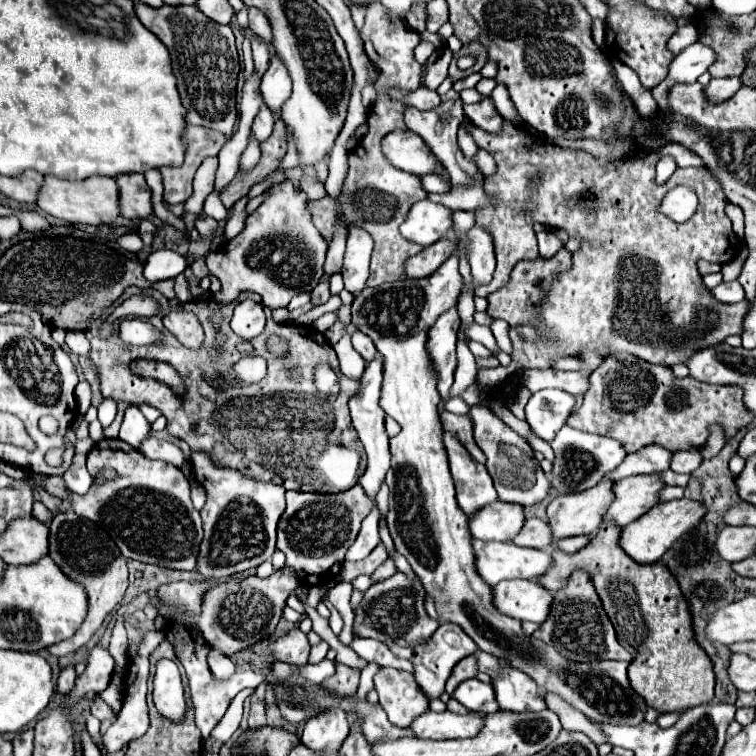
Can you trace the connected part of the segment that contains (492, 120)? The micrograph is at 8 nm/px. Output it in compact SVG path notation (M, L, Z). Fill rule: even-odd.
M485 97L483 101L473 103L473 105L465 105L465 113L469 115L471 123L479 125L481 129L485 129L485 131L489 131L489 133L497 133L497 131L501 129L503 117L501 117L499 111L495 109L491 97Z

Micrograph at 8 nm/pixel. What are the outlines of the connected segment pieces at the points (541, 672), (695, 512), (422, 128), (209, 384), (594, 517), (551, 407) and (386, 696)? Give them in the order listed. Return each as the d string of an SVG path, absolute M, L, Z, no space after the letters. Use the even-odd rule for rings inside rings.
M451 255L451 257L441 265L441 269L437 269L431 277L425 277L425 279L405 279L405 281L401 281L401 283L389 283L389 285L377 287L377 289L369 289L369 287L365 287L365 289L355 297L355 301L353 301L353 305L351 305L351 307L353 307L353 309L351 309L351 311L353 311L353 321L351 321L351 323L353 323L361 333L365 333L367 337L371 337L373 343L375 343L375 347L377 347L377 351L383 355L383 375L385 375L385 377L383 377L383 385L381 385L381 399L379 399L379 405L381 405L381 409L383 409L389 417L393 417L393 419L401 425L399 435L395 435L395 437L389 439L389 443L391 443L391 469L389 469L389 473L387 473L387 485L389 485L391 497L389 497L387 527L389 527L389 531L391 531L393 543L395 543L397 551L399 551L401 555L407 557L411 569L413 569L415 575L423 581L425 591L435 599L435 609L437 609L437 613L439 613L439 621L451 621L451 623L457 623L457 625L459 625L459 627L461 627L461 629L463 629L463 631L465 631L465 633L467 633L467 635L479 645L481 651L491 653L491 655L495 655L497 659L505 661L507 665L511 665L511 667L515 667L515 669L527 673L527 675L529 675L539 687L549 689L551 693L557 693L557 695L559 695L561 699L565 699L573 709L585 713L589 719L599 721L599 723L613 723L613 725L639 725L639 723L645 721L647 703L645 703L637 693L633 693L633 689L631 689L631 685L629 685L629 677L627 677L627 665L629 665L629 663L623 663L623 661L575 663L575 661L563 659L563 657L557 653L557 649L553 649L551 645L547 645L547 643L543 643L543 641L533 641L533 637L523 635L523 629L521 629L521 621L519 621L519 619L513 619L513 617L507 617L507 615L499 613L499 611L495 609L493 601L491 601L491 587L489 587L489 585L481 579L481 575L477 573L477 567L475 567L475 553L473 553L473 545L471 545L471 539L473 539L473 537L471 537L469 527L467 527L467 515L459 509L459 505L457 505L457 501L455 501L455 485L453 485L453 479L451 479L451 473L449 473L447 453L445 453L445 449L443 449L443 445L441 445L441 423L439 423L439 415L437 415L437 405L439 405L439 401L441 401L441 395L439 395L439 391L437 391L437 371L435 371L433 361L431 361L431 357L429 357L429 353L427 353L427 331L433 327L433 323L437 321L437 317L457 301L457 297L459 297L459 293L461 293L461 287L463 287L463 277L459 275L459 269L457 269L457 255ZM549 677L553 677L553 687L547 685L547 679L549 679Z
M675 499L675 501L665 501L665 503L657 503L649 513L641 515L637 521L629 523L627 527L623 527L621 533L621 547L625 549L625 553L629 553L629 557L633 557L637 563L655 563L663 557L663 553L687 531L695 529L699 525L699 521L705 515L705 507L699 501L693 499Z
M445 101L439 107L431 109L431 111L419 111L413 107L407 107L405 111L405 123L411 131L419 133L425 143L431 147L431 151L439 157L439 161L443 163L443 167L447 169L449 177L451 177L451 185L473 185L475 181L483 181L483 175L477 171L477 167L463 155L463 151L457 145L457 129L459 123L463 121L463 101Z
M207 299L207 303L201 305L203 315L197 311L207 335L207 351L191 351L183 347L175 337L165 337L163 345L149 347L149 353L141 353L141 349L133 349L121 343L121 339L117 339L117 333L111 333L107 339L103 339L99 335L101 317L91 322L89 329L85 331L91 345L89 357L99 369L103 397L111 397L119 405L117 419L121 421L127 407L139 407L147 403L157 407L167 417L167 429L171 431L171 435L187 441L191 449L207 449L207 453L213 453L213 461L217 461L217 465L227 463L235 469L241 469L241 473L249 477L273 481L275 485L283 485L285 489L295 491L339 493L351 489L359 481L365 471L363 467L367 465L363 445L351 425L347 407L349 399L359 393L361 381L339 373L343 391L337 397L317 393L313 389L313 379L305 377L305 373L311 373L317 361L329 361L329 365L339 365L337 353L319 331L313 329L311 339L309 327L301 327L295 323L277 325L271 319L271 309L265 307L269 327L261 335L261 357L267 361L267 375L261 379L261 395L255 395L259 393L259 385L239 387L233 377L233 365L241 359L235 349L241 339L231 331L229 317L225 317L225 321L221 323L221 329L227 335L223 355L217 359L209 357L209 349L213 347L211 313L219 309L221 307L215 301ZM267 333L287 337L291 355L285 357L285 361L275 359L267 351ZM135 359L155 359L173 365L187 383L187 395L179 399L165 383L133 375L129 363ZM291 367L301 369L301 381L289 377Z
M607 477L585 493L557 495L547 505L553 539L557 541L569 535L591 535L601 525L601 519L609 509L611 501L613 481Z
M543 389L531 395L525 417L531 429L545 441L553 441L557 431L565 425L575 405L575 397L561 389Z
M383 667L375 675L375 689L383 711L397 727L409 727L415 717L429 709L429 699L417 685L413 673Z

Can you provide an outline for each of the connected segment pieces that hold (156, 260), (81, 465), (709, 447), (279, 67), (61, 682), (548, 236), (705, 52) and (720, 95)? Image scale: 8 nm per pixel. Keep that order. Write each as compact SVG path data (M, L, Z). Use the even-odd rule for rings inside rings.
M161 249L161 251L153 251L147 257L147 263L143 267L143 275L147 281L155 283L155 281L165 281L165 279L173 279L179 273L183 273L187 269L187 261L185 257L181 257L175 251L169 249Z
M77 453L77 455L73 457L71 469L63 475L67 487L69 487L73 493L79 493L79 495L87 493L89 487L91 487L91 483L93 483L93 477L89 475L89 471L87 471L87 467L85 467L85 459L87 459L87 457L85 457L83 453Z
M715 425L713 429L711 429L711 435L709 435L709 439L707 439L707 443L703 445L703 457L705 459L709 459L709 457L715 457L721 449L725 447L725 435L723 435L723 431L721 431L721 427L719 425Z
M277 53L271 55L271 67L261 79L261 91L265 95L265 103L277 111L291 95L291 77L283 61L277 57Z
M73 665L63 667L61 673L59 673L59 679L57 679L57 691L59 691L59 695L67 695L67 693L73 689L75 679L77 679L75 667L73 667Z
M541 231L536 234L538 242L538 252L541 257L545 259L551 259L563 245L561 241L555 237L553 231Z
M695 41L675 57L669 67L669 77L677 79L679 83L695 83L697 77L703 75L715 59L717 53L711 47Z
M731 77L731 79L711 79L709 85L703 87L707 101L713 101L713 103L723 103L723 101L731 99L739 89L741 89L741 81L737 77Z

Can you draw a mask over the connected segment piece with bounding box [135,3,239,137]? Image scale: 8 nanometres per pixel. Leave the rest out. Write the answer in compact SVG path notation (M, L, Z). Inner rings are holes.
M135 3L135 11L139 21L169 49L177 89L187 109L187 123L215 129L225 137L231 137L237 121L235 87L239 75L239 59L231 27L211 21L195 5L163 5L155 9L145 3Z

